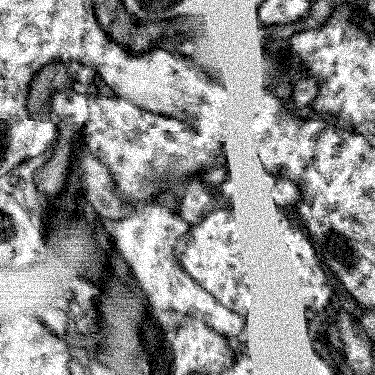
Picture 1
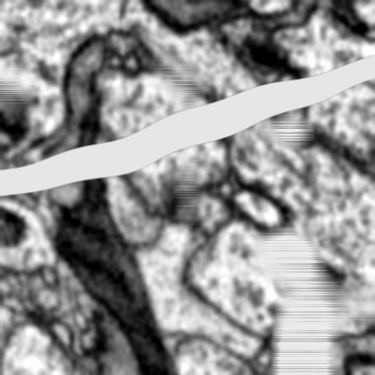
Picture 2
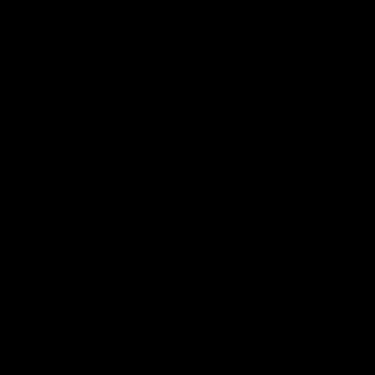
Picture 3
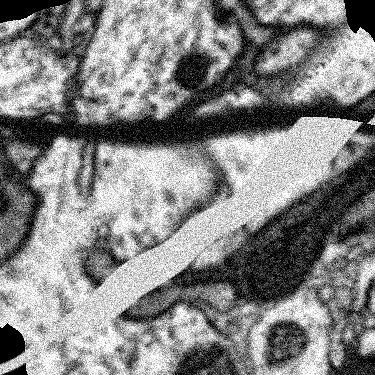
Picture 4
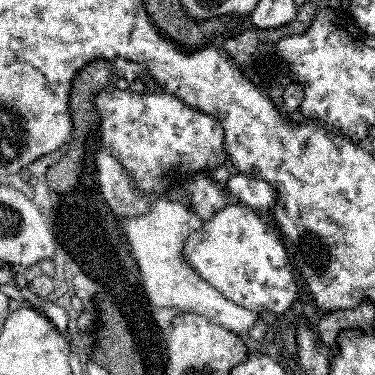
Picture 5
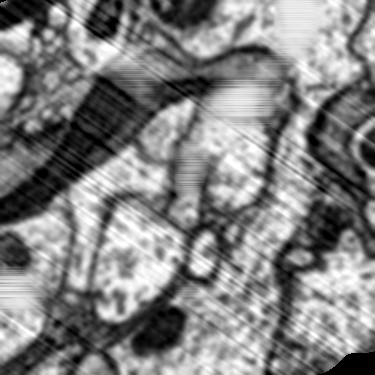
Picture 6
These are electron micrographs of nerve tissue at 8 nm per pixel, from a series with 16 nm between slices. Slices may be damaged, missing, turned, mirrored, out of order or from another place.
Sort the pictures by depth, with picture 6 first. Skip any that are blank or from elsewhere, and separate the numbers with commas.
6, 2, 5, 1, 4

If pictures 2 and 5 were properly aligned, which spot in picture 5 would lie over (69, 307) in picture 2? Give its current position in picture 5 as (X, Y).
(64, 290)

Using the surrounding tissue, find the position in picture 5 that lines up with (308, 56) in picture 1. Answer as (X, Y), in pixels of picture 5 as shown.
(295, 60)

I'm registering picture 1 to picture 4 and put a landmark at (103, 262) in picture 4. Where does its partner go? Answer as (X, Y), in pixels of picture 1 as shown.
(56, 77)

